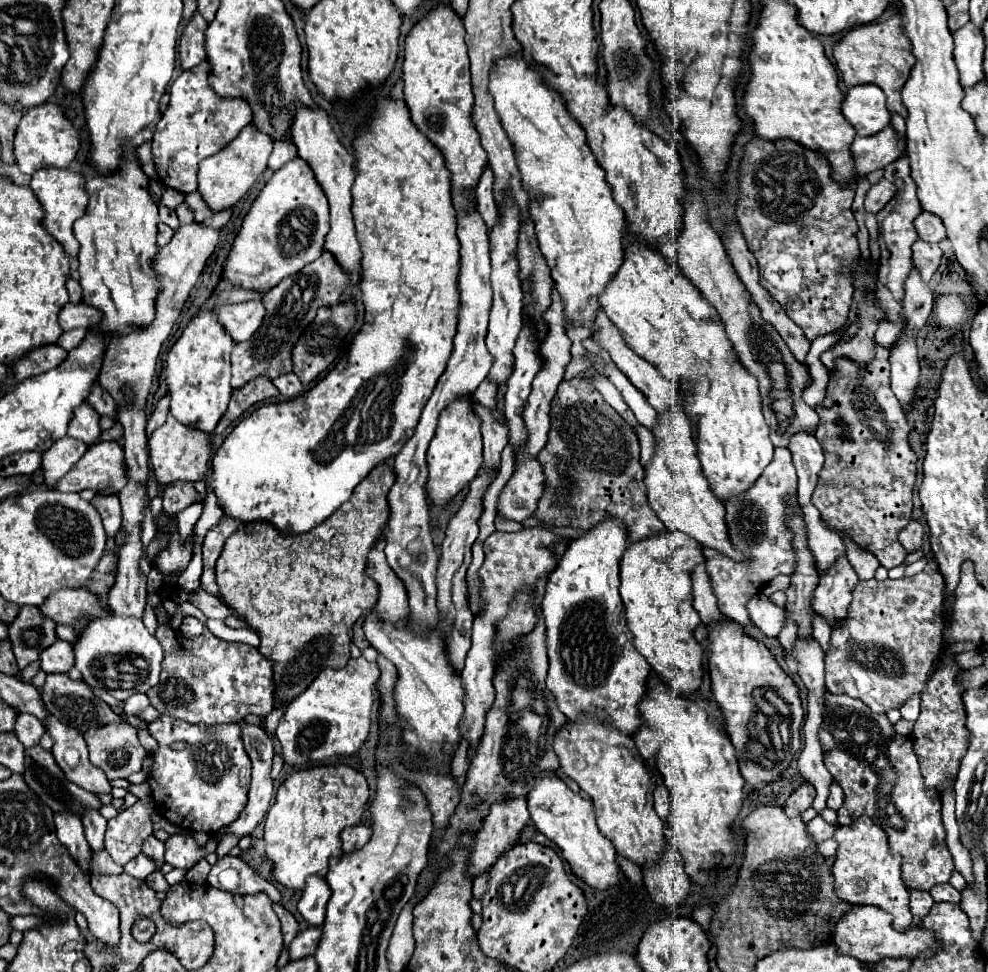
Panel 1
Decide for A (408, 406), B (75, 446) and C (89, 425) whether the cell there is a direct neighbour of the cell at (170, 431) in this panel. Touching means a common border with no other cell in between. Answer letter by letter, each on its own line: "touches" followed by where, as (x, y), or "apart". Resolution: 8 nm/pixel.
A: touches (210, 466)
B: apart
C: apart

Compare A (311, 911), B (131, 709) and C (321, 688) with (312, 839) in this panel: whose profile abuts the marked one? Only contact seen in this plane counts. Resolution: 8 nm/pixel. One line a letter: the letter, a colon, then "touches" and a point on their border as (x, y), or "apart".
A: touches (309, 876)
B: apart
C: touches (320, 764)

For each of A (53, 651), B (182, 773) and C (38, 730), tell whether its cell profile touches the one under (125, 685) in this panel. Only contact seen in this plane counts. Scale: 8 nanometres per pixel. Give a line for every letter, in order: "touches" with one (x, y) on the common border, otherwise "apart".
A: touches (74, 655)
B: apart
C: apart

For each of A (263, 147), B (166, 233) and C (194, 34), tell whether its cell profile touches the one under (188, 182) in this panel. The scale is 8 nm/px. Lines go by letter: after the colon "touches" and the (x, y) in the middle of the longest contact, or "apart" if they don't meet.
A: touches (215, 154)
B: apart
C: touches (194, 65)

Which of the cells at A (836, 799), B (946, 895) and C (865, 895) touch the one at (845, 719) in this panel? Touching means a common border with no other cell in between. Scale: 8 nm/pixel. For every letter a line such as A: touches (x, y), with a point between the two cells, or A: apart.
A: touches (843, 793)
B: touches (938, 883)
C: touches (887, 841)

